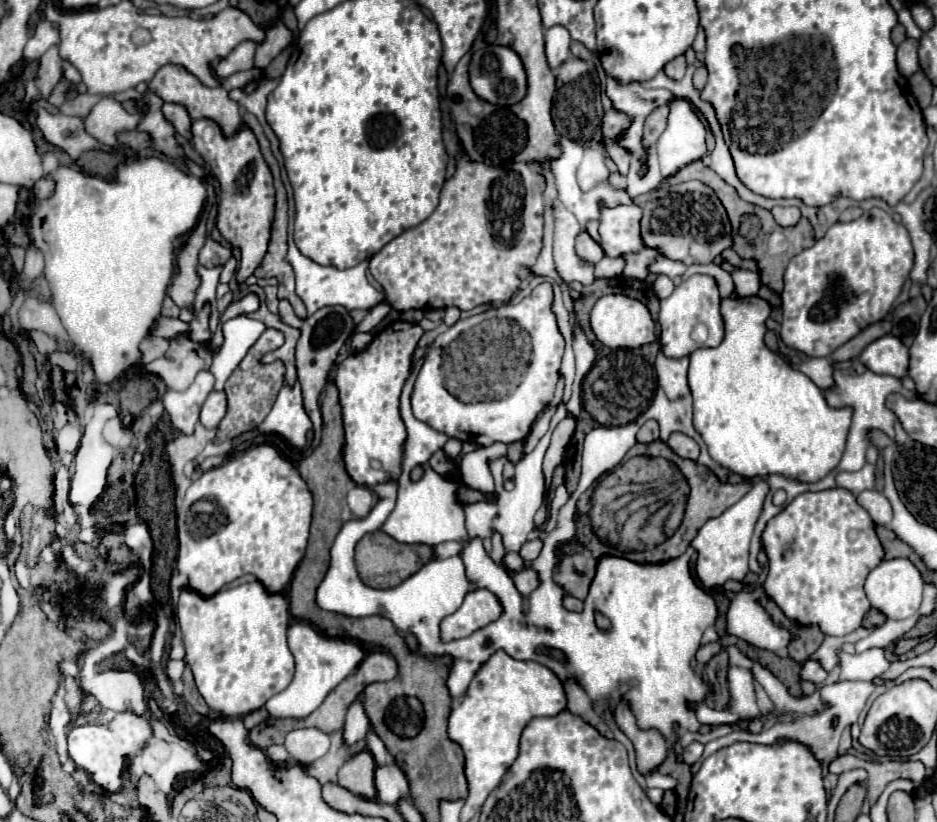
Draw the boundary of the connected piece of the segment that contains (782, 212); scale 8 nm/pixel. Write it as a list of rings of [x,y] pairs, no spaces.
[[[776,206],[772,210],[772,216],[774,220],[780,224],[780,226],[794,226],[798,220],[800,220],[800,210],[798,208],[782,208],[782,206]]]

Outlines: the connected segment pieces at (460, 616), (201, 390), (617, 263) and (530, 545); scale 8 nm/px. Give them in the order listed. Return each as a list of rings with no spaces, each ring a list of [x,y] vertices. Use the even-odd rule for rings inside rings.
[[[484,588],[470,590],[462,606],[442,620],[442,640],[464,638],[486,624],[498,620],[502,614],[500,600]]]
[[[200,372],[186,390],[182,392],[168,390],[162,396],[164,408],[176,430],[180,430],[186,436],[194,434],[200,408],[206,402],[206,396],[212,392],[212,388],[214,388],[214,376],[210,376],[210,372]]]
[[[602,258],[594,266],[594,276],[596,276],[596,279],[614,278],[622,274],[622,268],[624,268],[622,260],[618,260],[618,258]]]
[[[530,540],[530,542],[526,542],[524,546],[522,546],[522,550],[520,550],[520,556],[524,558],[524,560],[536,560],[538,558],[538,554],[540,554],[540,550],[542,550],[542,540]]]

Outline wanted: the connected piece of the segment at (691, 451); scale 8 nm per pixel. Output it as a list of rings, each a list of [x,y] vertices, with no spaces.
[[[682,432],[670,434],[668,446],[670,446],[678,456],[682,456],[682,458],[690,458],[690,460],[696,460],[696,458],[698,458],[698,444],[696,444],[690,436],[686,436],[686,434],[682,434]]]

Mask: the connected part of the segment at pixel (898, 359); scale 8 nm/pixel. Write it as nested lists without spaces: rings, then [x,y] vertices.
[[[886,334],[868,344],[860,354],[860,360],[868,370],[900,378],[904,388],[914,390],[914,380],[910,380],[908,374],[908,362],[910,362],[908,348],[896,336]]]

